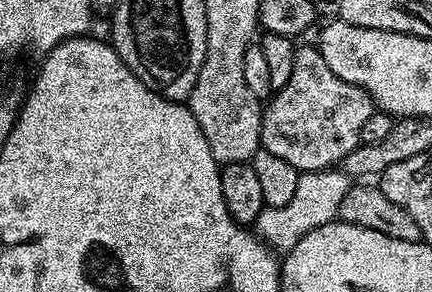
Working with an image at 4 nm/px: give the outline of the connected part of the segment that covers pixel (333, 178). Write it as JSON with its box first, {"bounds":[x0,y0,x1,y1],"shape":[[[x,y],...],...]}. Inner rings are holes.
{"bounds":[256,168,352,255],"shape":[[[337,168],[321,169],[319,173],[299,173],[296,191],[285,207],[266,207],[260,211],[256,222],[256,233],[271,250],[285,255],[290,252],[308,231],[316,231],[316,227],[326,225],[337,218],[340,203],[344,203],[344,195],[348,195],[352,178]]]}

